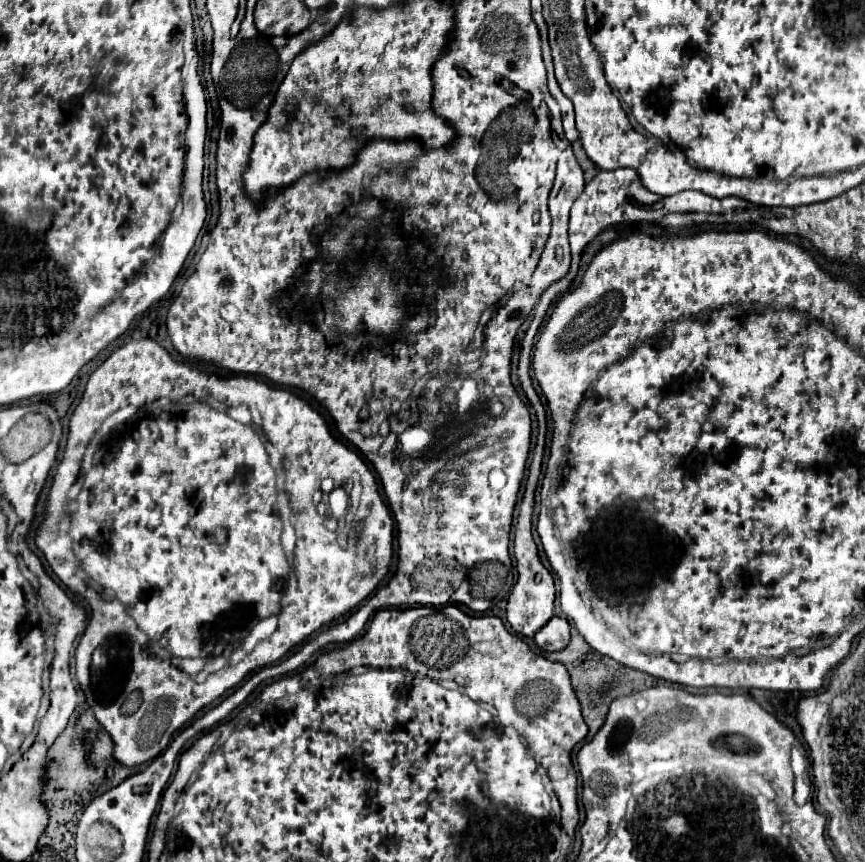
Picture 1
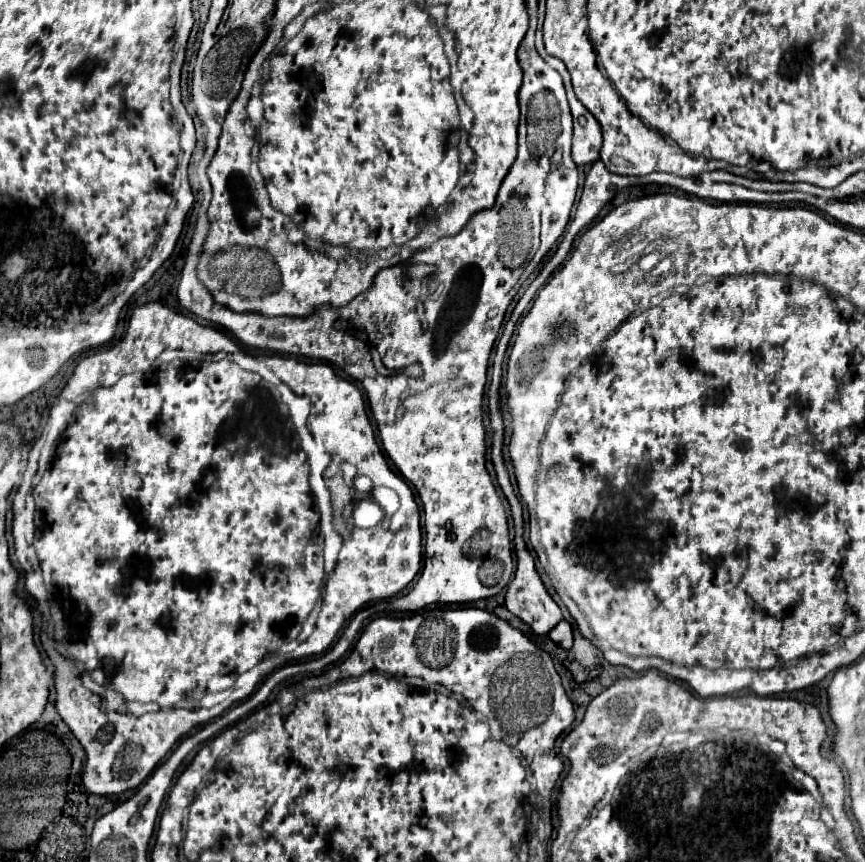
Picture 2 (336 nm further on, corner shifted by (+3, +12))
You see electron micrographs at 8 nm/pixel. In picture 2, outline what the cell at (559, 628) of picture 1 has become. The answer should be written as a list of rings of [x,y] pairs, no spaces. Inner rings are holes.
[[[559,621],[553,629],[551,629],[551,633],[549,633],[549,637],[557,643],[557,645],[561,645],[563,649],[571,649],[571,645],[573,645],[573,635],[571,635],[571,625],[567,623],[567,621]]]

